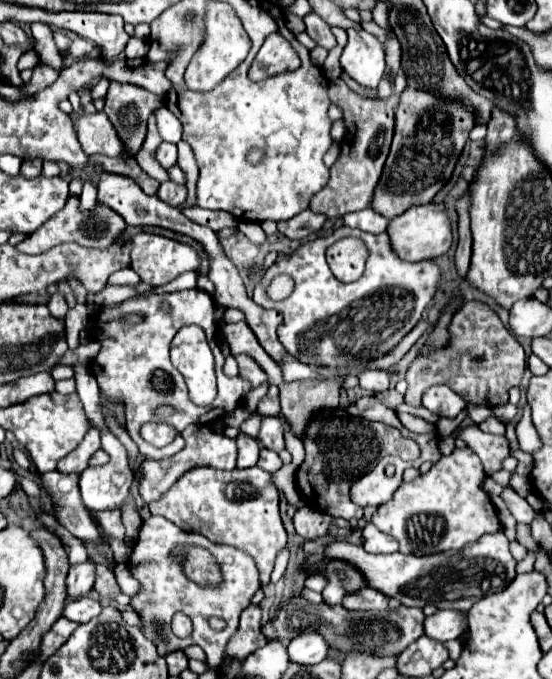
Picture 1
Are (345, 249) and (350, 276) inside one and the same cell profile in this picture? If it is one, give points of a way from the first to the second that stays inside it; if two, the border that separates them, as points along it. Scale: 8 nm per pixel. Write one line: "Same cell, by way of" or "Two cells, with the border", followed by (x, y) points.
Same cell, by way of (348, 274)

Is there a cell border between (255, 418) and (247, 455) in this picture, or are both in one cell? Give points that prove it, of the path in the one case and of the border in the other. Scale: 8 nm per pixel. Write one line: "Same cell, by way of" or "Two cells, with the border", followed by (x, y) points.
Two cells, with the border (240, 432), (244, 432), (245, 434), (251, 436), (251, 438), (257, 439)

